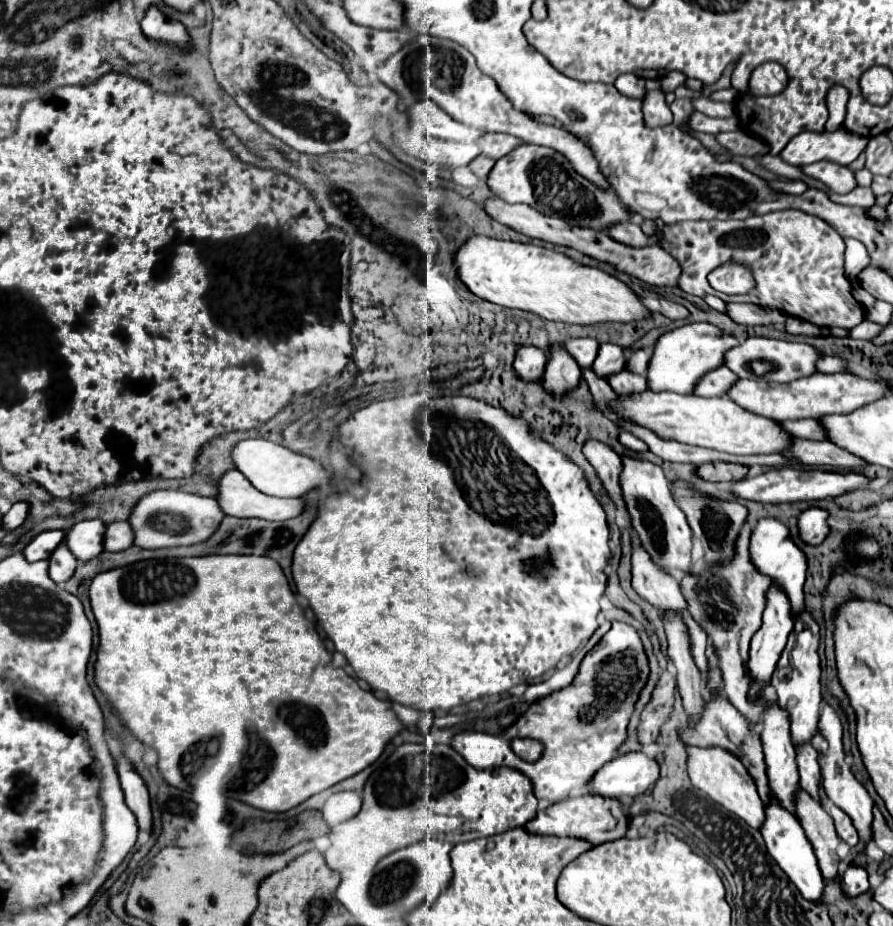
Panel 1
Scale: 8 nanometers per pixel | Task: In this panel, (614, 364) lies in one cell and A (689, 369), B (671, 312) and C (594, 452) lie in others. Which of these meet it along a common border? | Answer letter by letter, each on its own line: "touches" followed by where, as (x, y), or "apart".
A: apart
B: apart
C: apart

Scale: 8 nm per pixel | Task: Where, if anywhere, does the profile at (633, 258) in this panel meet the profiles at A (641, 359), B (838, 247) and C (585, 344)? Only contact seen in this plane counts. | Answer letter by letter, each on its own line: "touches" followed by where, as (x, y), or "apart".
A: apart
B: touches (674, 259)
C: apart

